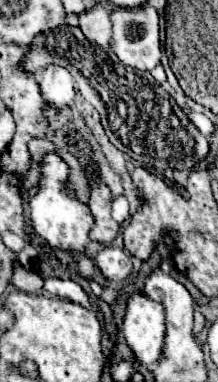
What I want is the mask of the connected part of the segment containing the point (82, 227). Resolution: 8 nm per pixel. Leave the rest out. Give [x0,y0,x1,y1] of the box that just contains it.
[30,154,94,252]

